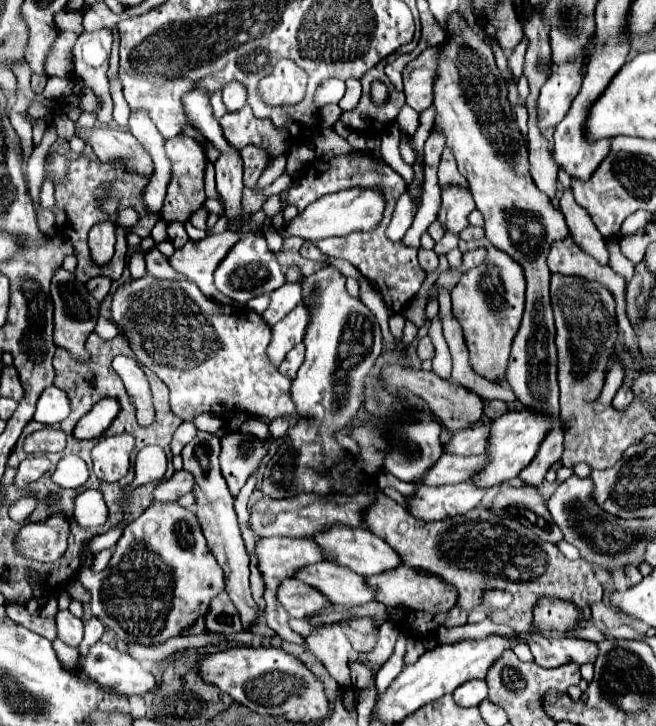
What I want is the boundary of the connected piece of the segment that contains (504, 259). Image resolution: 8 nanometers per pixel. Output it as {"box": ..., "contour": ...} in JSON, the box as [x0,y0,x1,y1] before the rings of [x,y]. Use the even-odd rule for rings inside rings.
{"box":[451,244,525,380],"contour":[[[487,244],[491,250],[487,250],[487,260],[479,268],[469,270],[461,276],[461,282],[453,288],[451,300],[453,300],[453,316],[463,328],[463,336],[469,348],[469,362],[471,368],[485,376],[487,380],[495,380],[499,376],[505,376],[507,358],[511,350],[511,342],[519,330],[523,306],[525,306],[525,274],[509,254],[503,250],[497,250],[495,246]],[[497,268],[497,284],[493,288],[485,284],[489,278],[489,270]]]}

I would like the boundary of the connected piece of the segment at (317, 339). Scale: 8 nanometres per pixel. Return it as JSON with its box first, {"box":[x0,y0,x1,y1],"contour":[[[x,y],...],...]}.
{"box":[267,268,383,498],"contour":[[[321,268],[309,278],[301,278],[301,302],[309,312],[309,326],[305,330],[303,344],[307,348],[305,362],[301,364],[297,378],[293,380],[291,398],[297,406],[297,412],[303,416],[287,434],[287,440],[279,446],[279,450],[267,462],[267,488],[271,498],[287,498],[301,492],[315,492],[327,494],[329,492],[329,478],[319,476],[327,472],[329,466],[341,458],[347,450],[335,442],[335,434],[351,424],[359,406],[361,394],[365,386],[365,376],[369,374],[371,366],[375,364],[377,356],[381,356],[383,342],[381,342],[381,328],[375,320],[375,314],[361,302],[349,296],[345,288],[345,276],[335,268]]]}

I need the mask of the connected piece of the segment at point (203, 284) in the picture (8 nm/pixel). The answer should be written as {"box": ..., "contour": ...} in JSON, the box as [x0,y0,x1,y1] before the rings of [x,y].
{"box":[169,224,267,304],"contour":[[[245,224],[245,226],[241,228],[241,232],[209,234],[209,236],[205,236],[205,238],[199,240],[199,242],[187,242],[183,248],[175,250],[175,254],[169,258],[169,264],[171,264],[171,268],[173,268],[175,272],[179,272],[179,274],[183,274],[185,278],[189,278],[191,282],[195,282],[207,298],[211,298],[211,300],[215,300],[215,302],[221,302],[221,304],[231,304],[231,300],[227,300],[227,298],[225,298],[225,296],[223,296],[223,294],[213,286],[213,274],[215,274],[217,266],[223,262],[225,254],[227,254],[227,252],[237,244],[237,238],[241,238],[243,232],[253,232],[255,236],[261,236],[261,234],[267,232],[267,226]]]}

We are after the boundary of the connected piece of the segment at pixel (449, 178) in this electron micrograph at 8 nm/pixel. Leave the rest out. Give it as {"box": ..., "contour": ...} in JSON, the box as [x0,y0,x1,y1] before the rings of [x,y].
{"box":[439,150,467,186],"contour":[[[445,150],[443,156],[441,156],[439,184],[441,186],[445,186],[445,184],[461,184],[461,186],[467,186],[467,180],[457,170],[457,164],[455,164],[455,158],[453,158],[451,150]]]}

